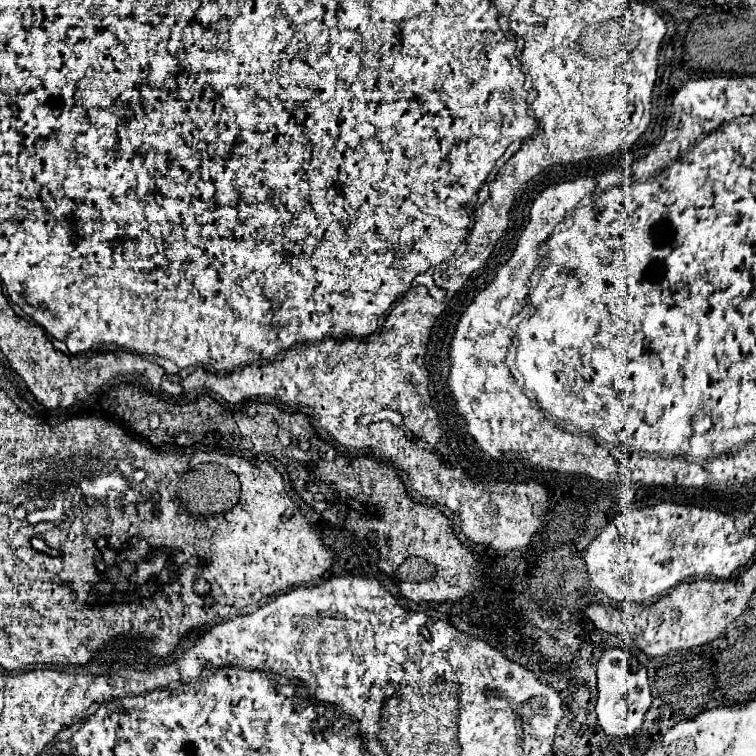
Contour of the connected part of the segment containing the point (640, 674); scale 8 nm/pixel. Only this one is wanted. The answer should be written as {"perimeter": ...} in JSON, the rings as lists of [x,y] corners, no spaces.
{"perimeter":[[[619,647],[609,649],[597,663],[597,689],[599,689],[599,699],[595,711],[597,711],[597,723],[603,729],[603,733],[617,743],[633,741],[651,705],[651,691],[645,667],[641,667],[629,651]]]}

